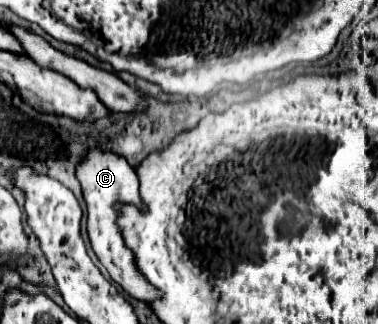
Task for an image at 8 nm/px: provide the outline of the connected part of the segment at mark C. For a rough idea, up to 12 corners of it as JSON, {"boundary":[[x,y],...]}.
{"boundary":[[90,149],[76,169],[86,233],[108,277],[158,299],[136,269],[114,203],[142,205],[124,157]]}

